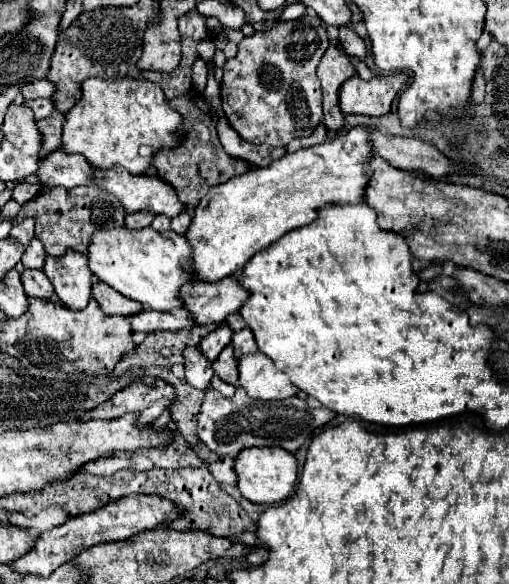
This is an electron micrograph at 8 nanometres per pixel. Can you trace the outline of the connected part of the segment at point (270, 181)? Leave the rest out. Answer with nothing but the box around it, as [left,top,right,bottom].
[182,127,374,283]

